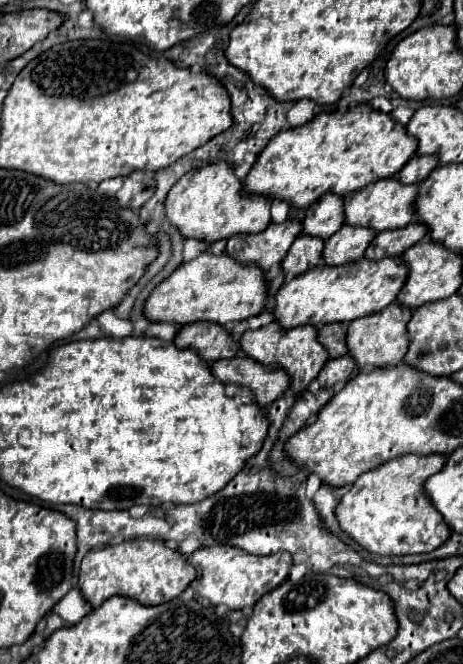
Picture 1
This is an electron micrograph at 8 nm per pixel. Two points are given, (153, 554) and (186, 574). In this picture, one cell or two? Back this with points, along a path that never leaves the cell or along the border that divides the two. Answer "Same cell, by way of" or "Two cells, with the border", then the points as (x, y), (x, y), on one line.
Same cell, by way of (174, 558)

